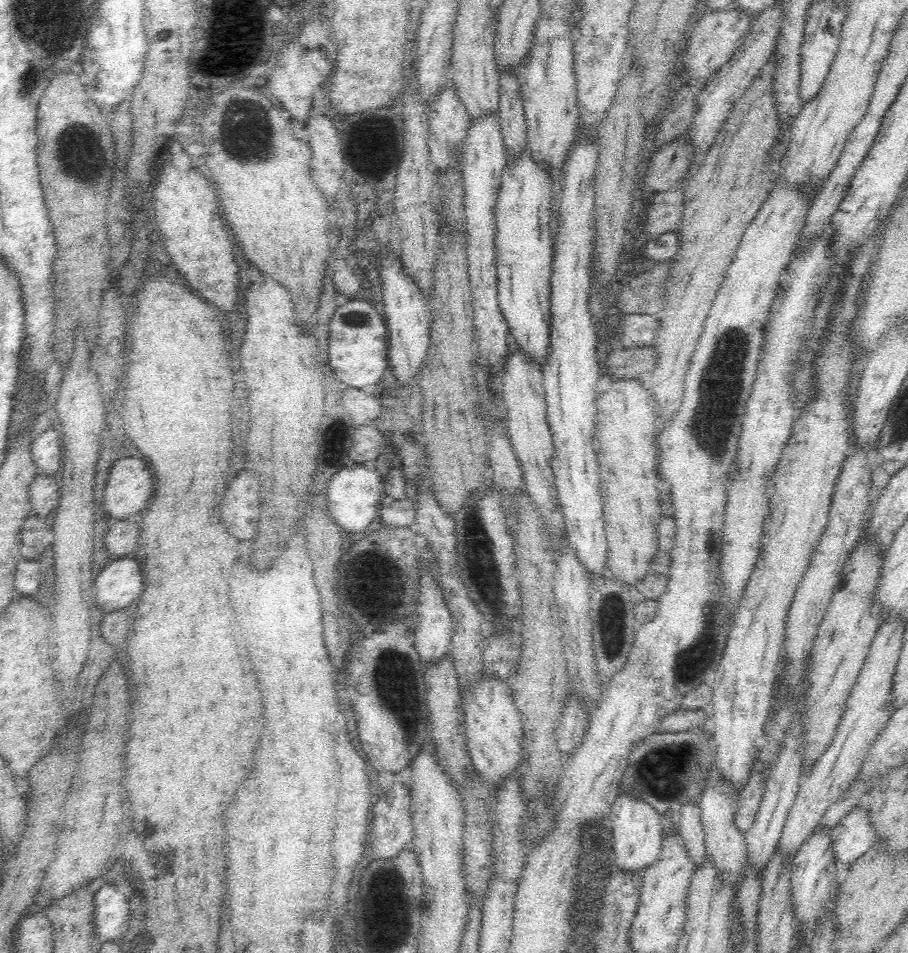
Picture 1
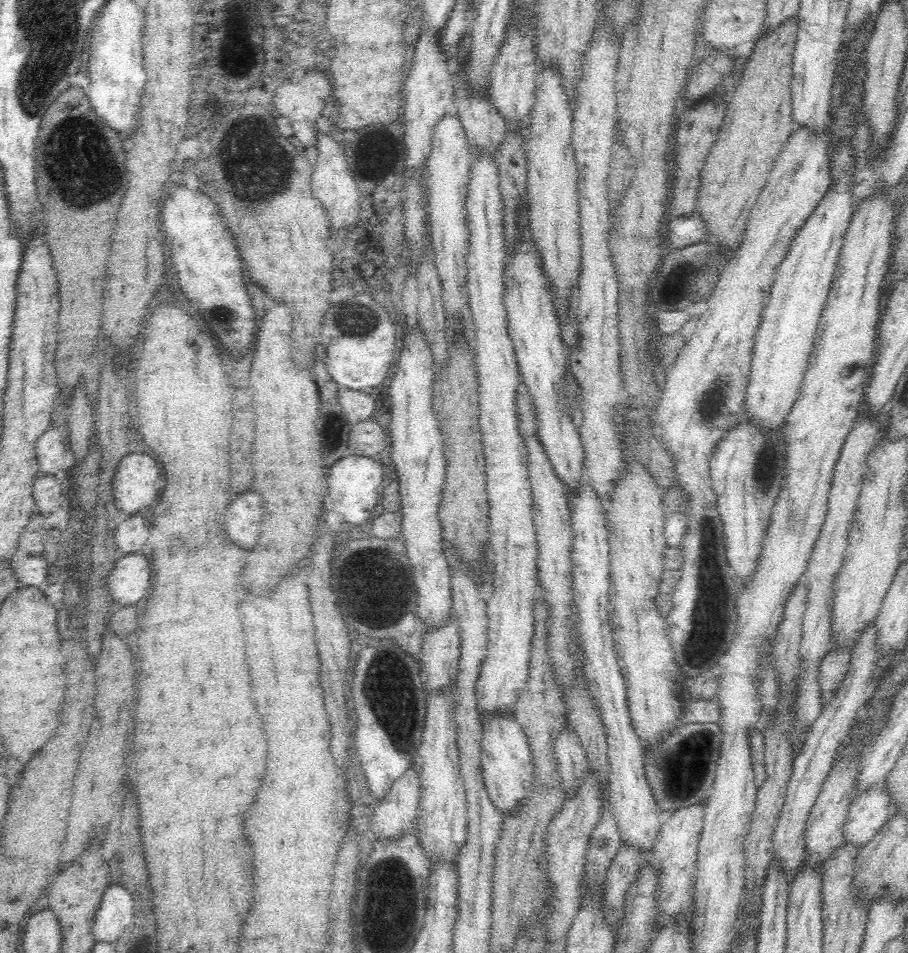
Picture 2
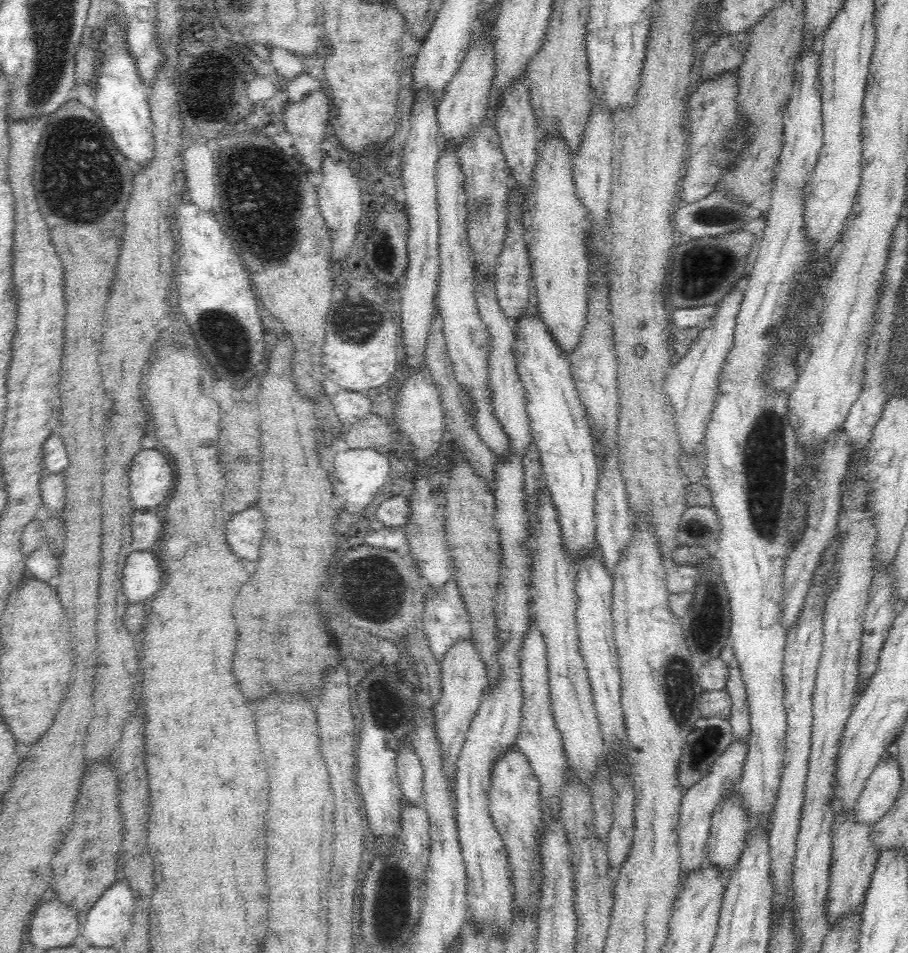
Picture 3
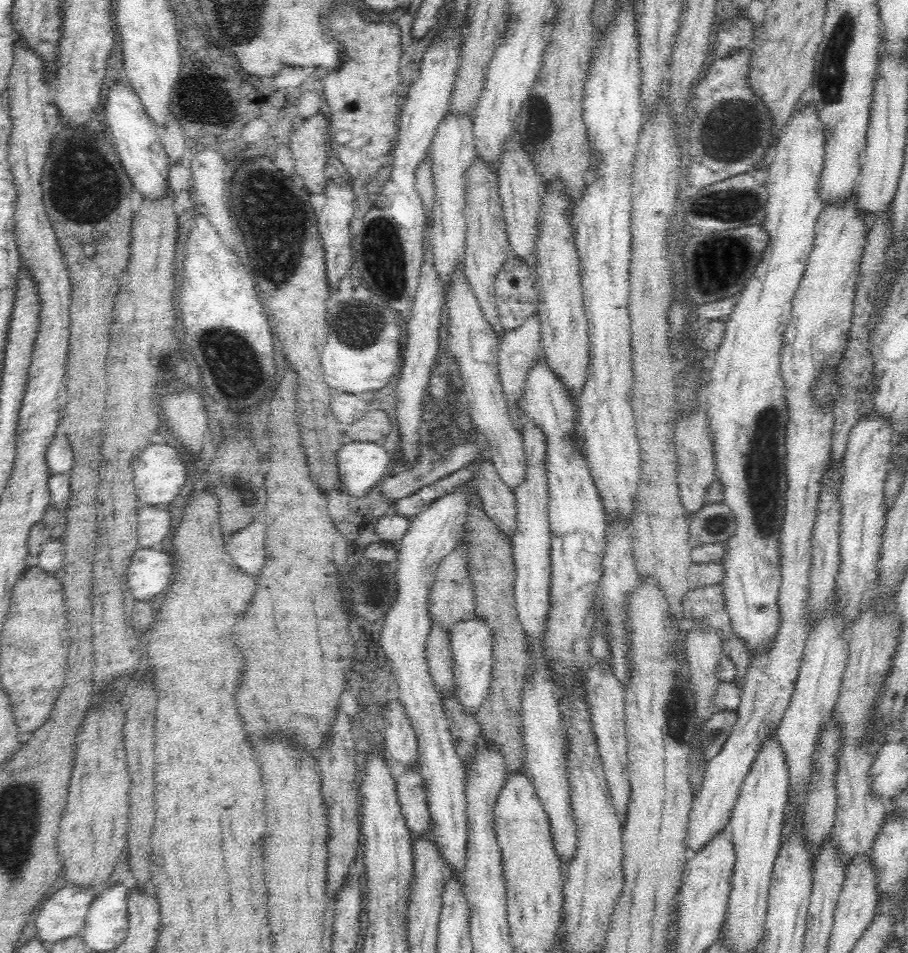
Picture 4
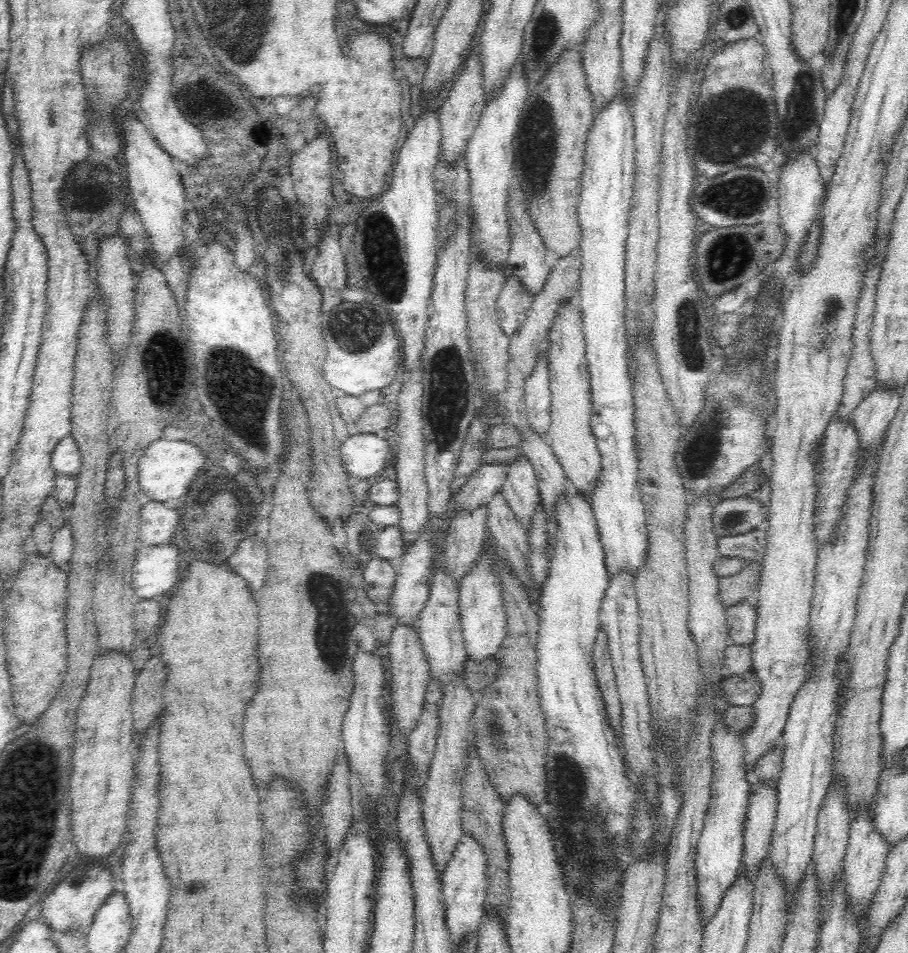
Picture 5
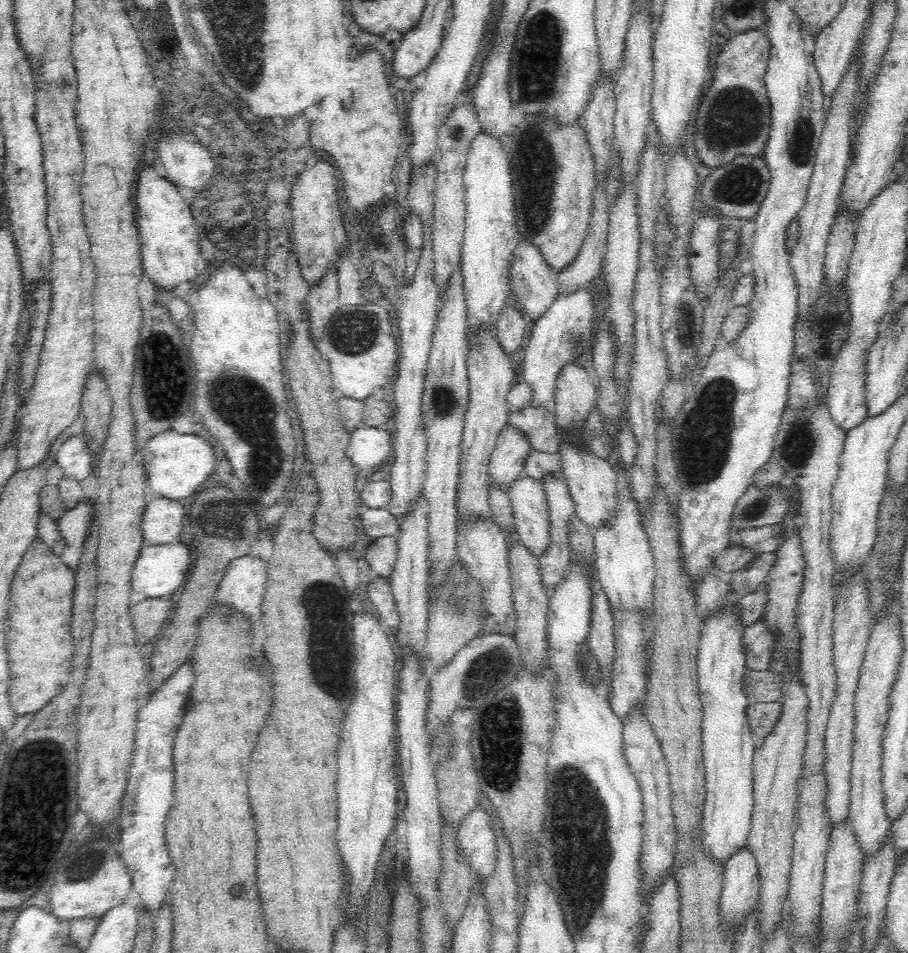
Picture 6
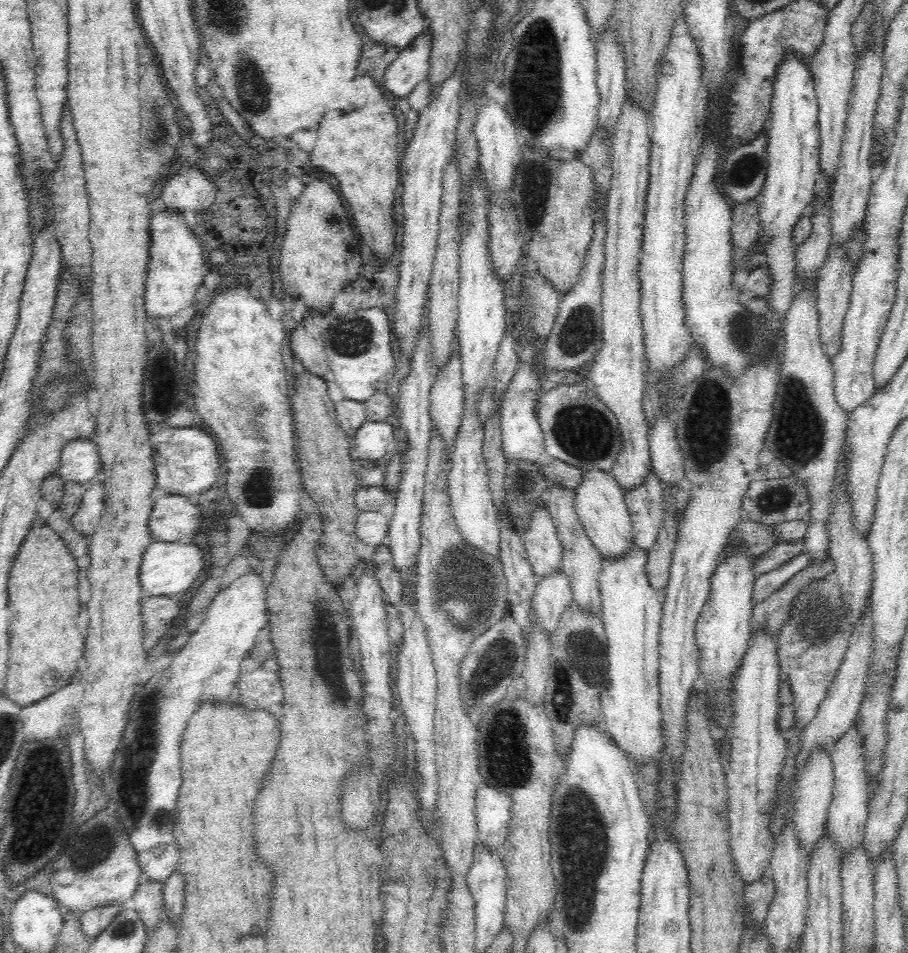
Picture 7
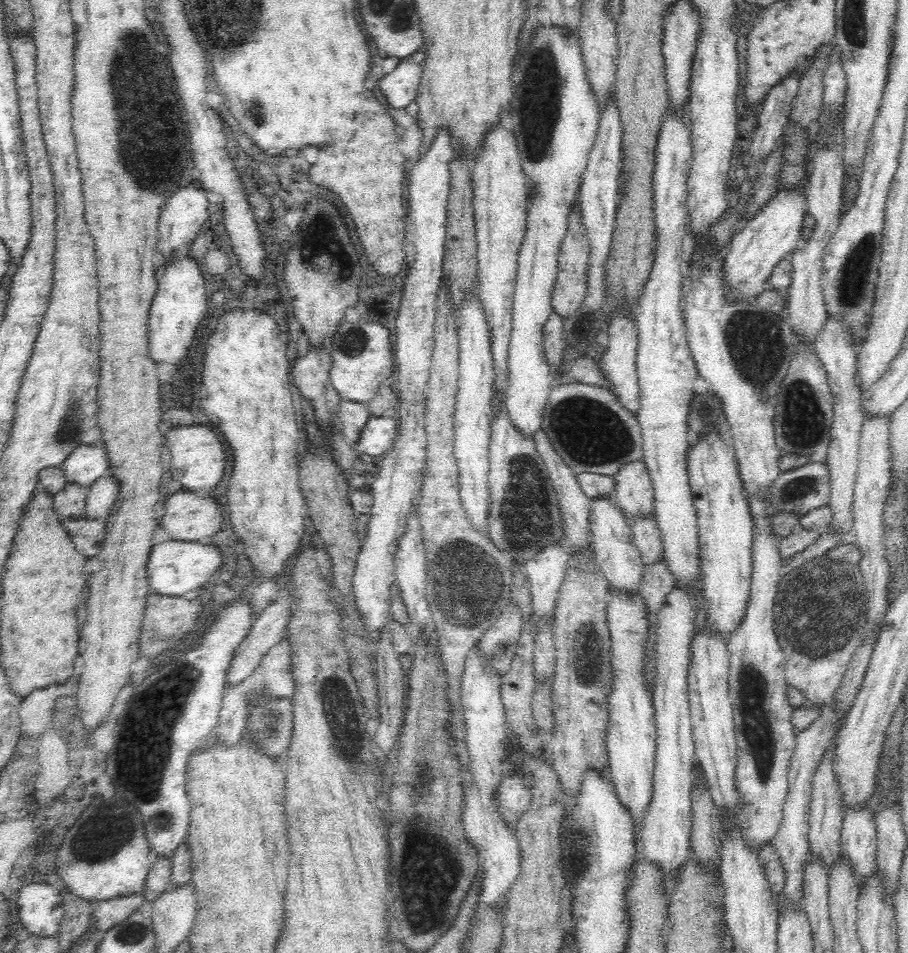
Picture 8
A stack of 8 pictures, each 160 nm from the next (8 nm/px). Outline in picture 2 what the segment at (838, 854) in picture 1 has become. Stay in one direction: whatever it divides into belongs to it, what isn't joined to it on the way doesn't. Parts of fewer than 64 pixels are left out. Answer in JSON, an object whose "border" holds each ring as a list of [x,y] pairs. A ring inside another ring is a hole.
{"border":[[[884,787],[870,789],[848,806],[844,822],[844,845],[860,850],[866,846],[884,826],[890,816],[890,801]]]}

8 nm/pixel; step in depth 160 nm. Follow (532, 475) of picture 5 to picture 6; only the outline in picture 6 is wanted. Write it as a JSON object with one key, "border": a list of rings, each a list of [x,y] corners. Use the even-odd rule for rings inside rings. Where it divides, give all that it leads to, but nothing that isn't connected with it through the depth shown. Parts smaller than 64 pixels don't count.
{"border":[[[522,474],[510,484],[508,501],[512,507],[515,532],[536,558],[550,544],[550,521],[548,503],[542,481]]]}

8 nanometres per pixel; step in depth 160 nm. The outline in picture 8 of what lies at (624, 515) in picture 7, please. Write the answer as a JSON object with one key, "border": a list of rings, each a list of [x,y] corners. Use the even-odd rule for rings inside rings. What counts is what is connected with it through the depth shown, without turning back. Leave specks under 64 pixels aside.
{"border":[[[596,497],[588,504],[588,524],[590,531],[589,544],[594,556],[594,564],[604,572],[609,586],[616,590],[636,590],[639,588],[644,564],[641,560],[637,546],[633,543],[630,522],[624,516],[623,510],[618,504],[613,504],[610,497]]]}

